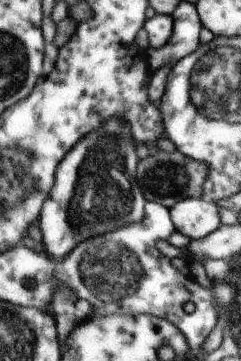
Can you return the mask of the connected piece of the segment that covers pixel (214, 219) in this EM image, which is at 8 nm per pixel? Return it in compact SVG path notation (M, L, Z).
M184 198L169 209L170 220L175 232L189 239L201 239L217 230L219 216L215 204Z

